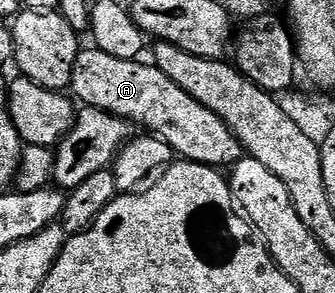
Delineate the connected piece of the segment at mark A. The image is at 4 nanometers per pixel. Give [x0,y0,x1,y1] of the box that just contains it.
[70,48,242,168]

